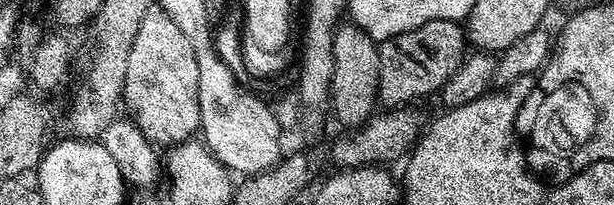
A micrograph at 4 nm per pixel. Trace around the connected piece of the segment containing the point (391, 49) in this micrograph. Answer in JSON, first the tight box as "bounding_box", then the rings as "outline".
{"bounding_box":[379,19,468,107],"outline":[[[433,19],[429,23],[421,23],[413,31],[388,37],[379,45],[379,101],[387,107],[407,107],[419,103],[430,93],[438,94],[468,52],[464,26],[449,19]]]}

